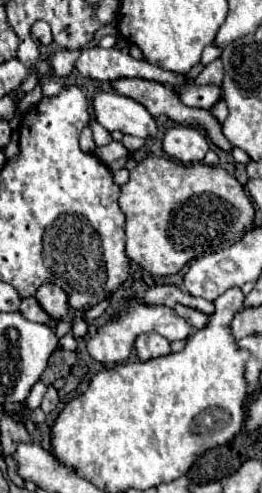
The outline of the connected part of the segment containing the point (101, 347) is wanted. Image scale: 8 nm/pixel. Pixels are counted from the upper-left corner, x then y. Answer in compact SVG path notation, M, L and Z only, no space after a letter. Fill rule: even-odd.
M127 297L123 309L119 311L117 317L113 317L109 323L101 325L97 329L97 333L93 337L89 337L87 341L87 351L93 357L93 361L97 363L111 363L111 365L119 365L123 361L127 361L131 357L133 345L137 341L139 335L143 333L159 333L163 335L167 341L177 341L177 339L185 339L193 333L193 329L185 323L185 319L181 319L175 309L171 307L163 307L163 305L147 305L143 303L139 297Z

